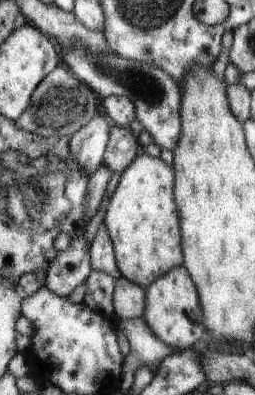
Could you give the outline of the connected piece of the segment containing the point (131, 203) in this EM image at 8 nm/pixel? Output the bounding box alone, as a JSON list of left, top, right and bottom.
[103,152,183,289]

